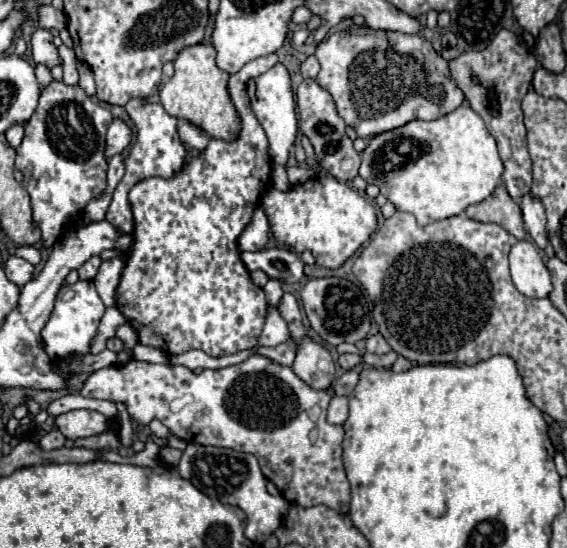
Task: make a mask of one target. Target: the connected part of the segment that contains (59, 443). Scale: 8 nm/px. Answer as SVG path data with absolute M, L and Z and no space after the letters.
M56 428L50 430L50 432L46 432L46 434L40 438L42 450L56 450L56 448L62 448L64 442L66 442L66 438L64 438L62 432L56 430Z

